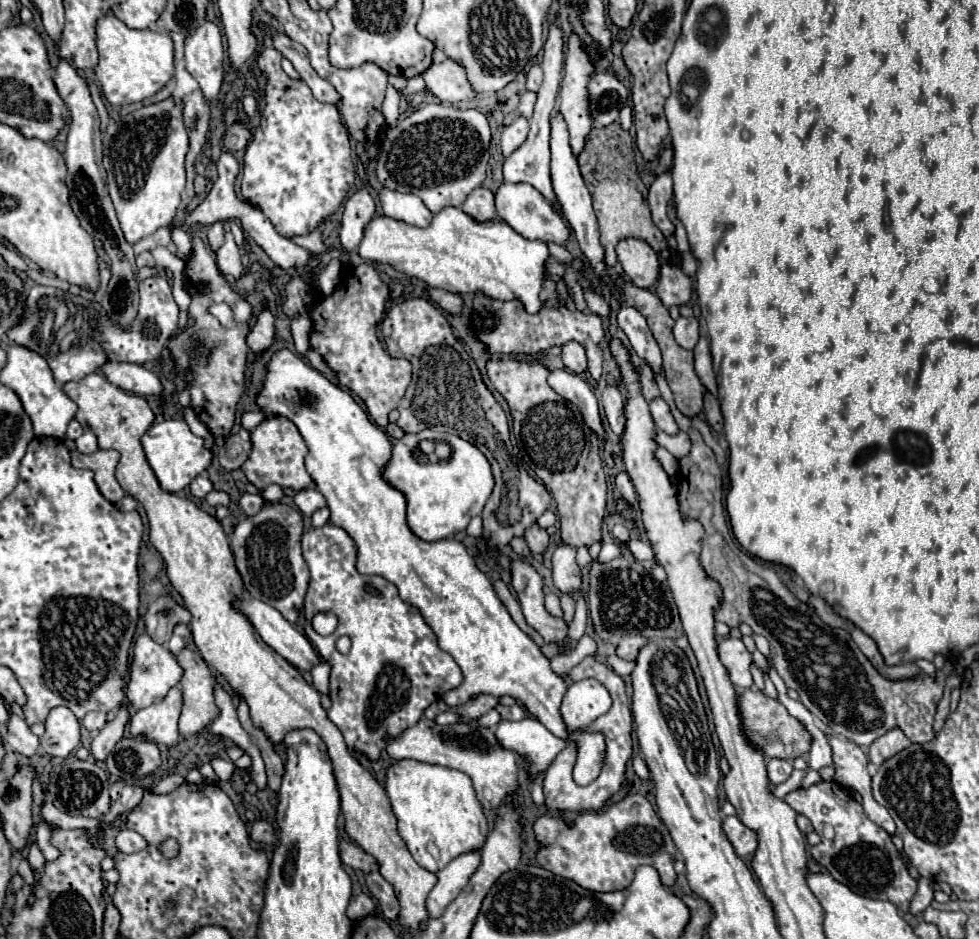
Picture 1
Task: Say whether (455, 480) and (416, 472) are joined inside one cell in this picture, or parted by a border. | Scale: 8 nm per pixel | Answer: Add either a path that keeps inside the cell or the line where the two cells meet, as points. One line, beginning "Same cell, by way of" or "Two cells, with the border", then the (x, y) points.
Same cell, by way of (435, 479)

